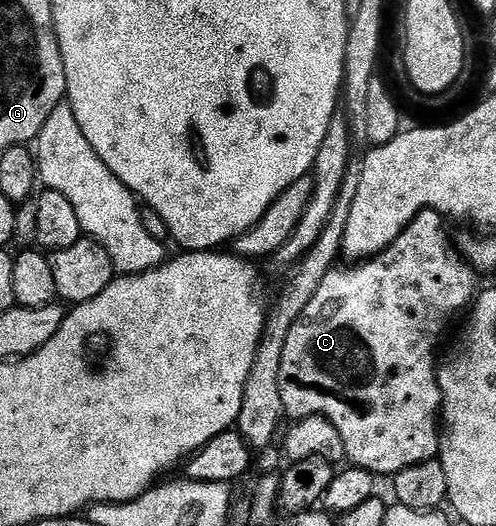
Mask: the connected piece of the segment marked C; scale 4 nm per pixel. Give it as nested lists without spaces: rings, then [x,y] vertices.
[[[425,208],[421,214],[409,224],[397,238],[387,246],[385,252],[378,253],[377,256],[351,263],[350,268],[335,266],[330,269],[330,273],[320,282],[320,290],[304,306],[304,314],[296,318],[292,330],[288,330],[288,342],[284,346],[282,355],[282,381],[280,382],[280,402],[283,413],[295,421],[303,420],[309,416],[322,416],[336,430],[340,432],[340,438],[344,442],[346,451],[345,459],[355,468],[363,468],[373,472],[375,477],[393,477],[394,473],[404,470],[408,466],[416,466],[424,460],[433,460],[439,455],[439,435],[440,435],[440,413],[442,411],[442,395],[438,385],[438,365],[439,361],[434,360],[434,355],[438,352],[438,343],[442,340],[442,335],[446,332],[446,327],[450,324],[450,319],[467,306],[473,305],[479,291],[479,273],[474,271],[462,255],[461,251],[450,241],[450,236],[446,233],[447,217],[443,216],[437,208]]]

